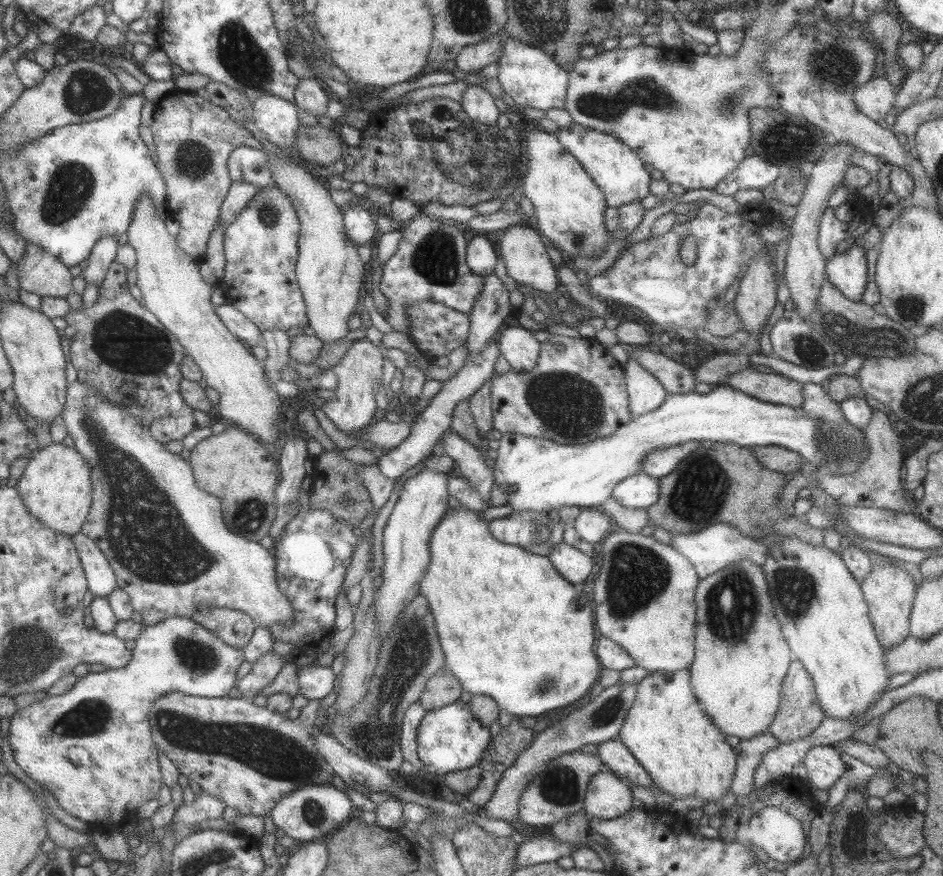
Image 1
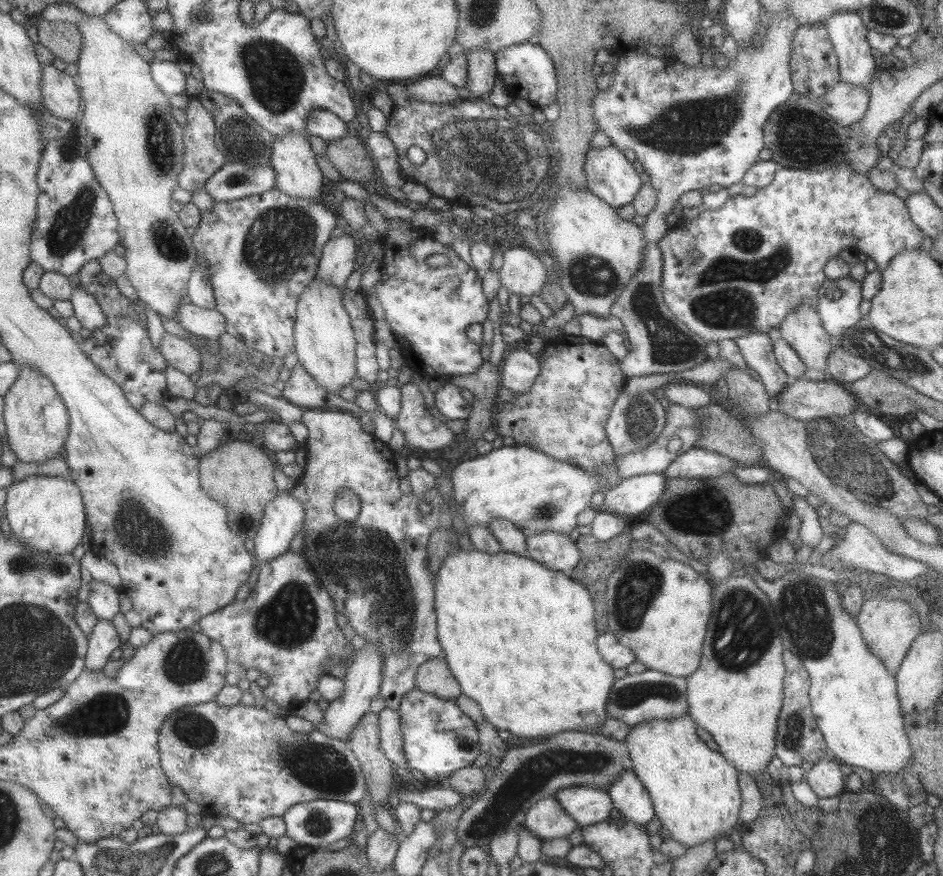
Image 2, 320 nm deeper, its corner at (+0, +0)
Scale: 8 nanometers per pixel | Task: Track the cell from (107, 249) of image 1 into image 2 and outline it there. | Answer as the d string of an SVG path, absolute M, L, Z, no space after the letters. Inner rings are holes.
M78 285L71 292L68 300L73 308L73 316L79 321L82 328L95 332L105 325L105 315L101 313L95 298L85 293L85 290L81 291Z

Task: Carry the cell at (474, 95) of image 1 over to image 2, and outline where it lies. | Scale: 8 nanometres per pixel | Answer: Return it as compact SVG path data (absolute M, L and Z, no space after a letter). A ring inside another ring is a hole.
M471 49L466 53L466 85L473 99L486 99L496 74L494 53L487 49Z

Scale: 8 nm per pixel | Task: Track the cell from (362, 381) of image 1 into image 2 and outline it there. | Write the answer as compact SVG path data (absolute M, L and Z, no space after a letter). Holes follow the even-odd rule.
M337 409L302 410L300 422L308 431L303 445L306 452L305 467L291 490L278 490L276 494L286 492L303 507L303 558L313 568L319 584L327 590L336 612L346 617L348 625L356 634L380 650L382 661L378 695L384 699L385 707L396 710L405 692L415 687L417 667L426 660L442 655L442 648L436 637L434 611L436 576L429 572L426 558L428 538L432 532L451 526L452 514L435 487L420 496L402 493L399 488L400 480L395 476L396 454L387 443L363 432L357 421L349 413ZM338 488L351 488L353 494L357 495L360 502L359 518L347 522L335 514L333 505ZM421 502L431 506L429 513L419 513L417 508Z

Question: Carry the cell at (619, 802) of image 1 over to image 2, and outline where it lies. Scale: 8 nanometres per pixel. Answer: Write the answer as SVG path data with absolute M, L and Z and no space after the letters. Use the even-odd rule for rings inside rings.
M567 787L554 793L559 807L581 826L595 825L609 818L613 803L606 791L590 787Z

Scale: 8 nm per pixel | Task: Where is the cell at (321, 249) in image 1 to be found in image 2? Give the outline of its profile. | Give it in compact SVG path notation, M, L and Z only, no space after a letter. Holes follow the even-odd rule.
M314 276L305 291L297 298L295 326L293 328L294 352L298 364L305 369L313 381L330 394L349 385L355 372L355 348L353 328L349 315L341 305L343 286L336 288L332 284L321 282Z

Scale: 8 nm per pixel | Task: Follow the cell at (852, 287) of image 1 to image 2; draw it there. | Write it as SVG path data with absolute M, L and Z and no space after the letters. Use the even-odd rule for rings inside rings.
M850 276L837 280L824 279L817 294L816 310L825 332L833 345L843 333L862 320L859 312L860 283Z

